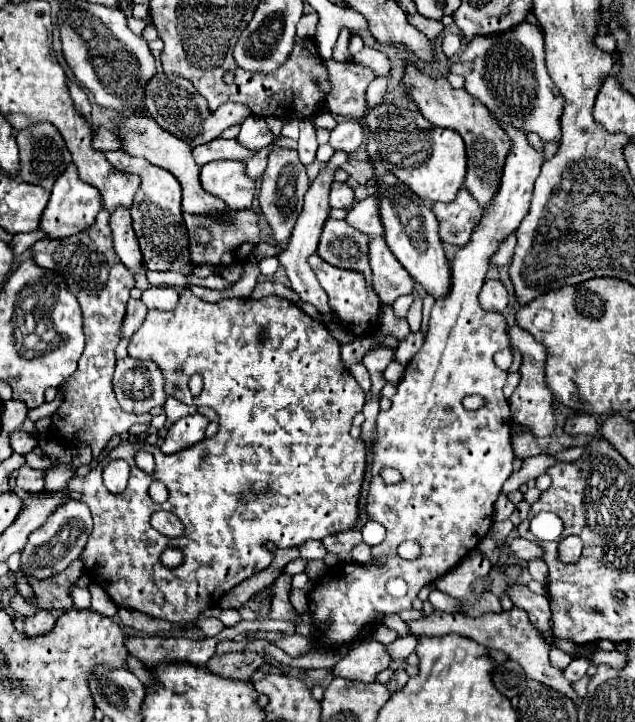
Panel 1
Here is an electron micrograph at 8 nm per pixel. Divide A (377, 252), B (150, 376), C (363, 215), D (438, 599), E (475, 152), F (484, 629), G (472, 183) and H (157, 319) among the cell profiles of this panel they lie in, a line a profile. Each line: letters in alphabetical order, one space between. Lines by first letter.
A
B
C
D
E G
F
H

